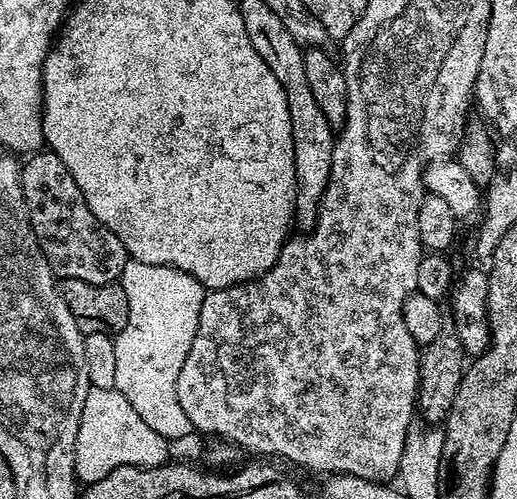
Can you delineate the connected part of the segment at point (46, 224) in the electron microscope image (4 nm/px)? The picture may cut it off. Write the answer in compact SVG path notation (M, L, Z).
M40 149L22 163L21 188L31 231L56 279L85 280L85 284L98 286L110 286L122 279L129 260L127 250L121 240L89 212L77 180L73 180L69 168L61 164L53 151Z

